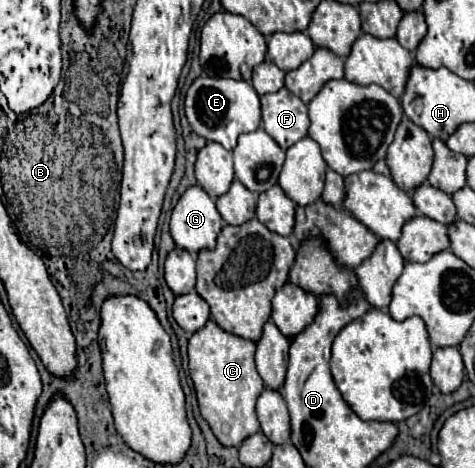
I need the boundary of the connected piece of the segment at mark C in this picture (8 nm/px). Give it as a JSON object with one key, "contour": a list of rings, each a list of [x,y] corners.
{"contour":[[[208,320],[206,326],[194,332],[188,342],[190,378],[194,382],[200,414],[210,424],[220,444],[238,448],[242,440],[260,430],[254,406],[264,390],[264,382],[256,372],[254,352],[254,342],[224,332],[214,320]]]}

